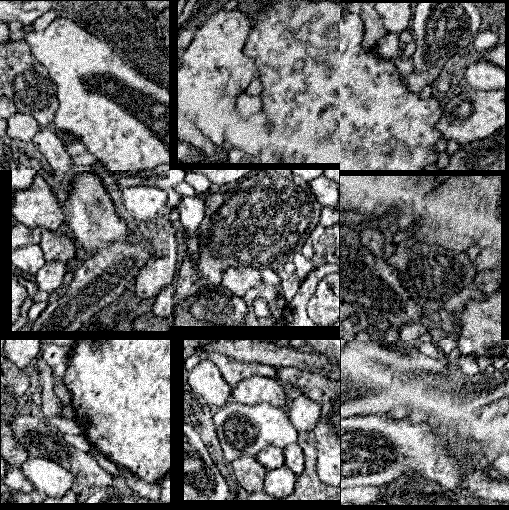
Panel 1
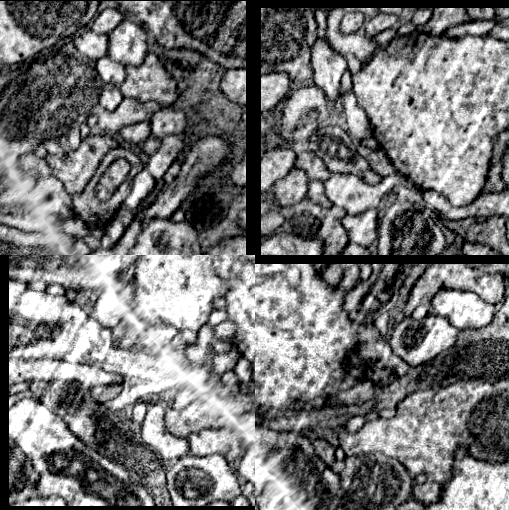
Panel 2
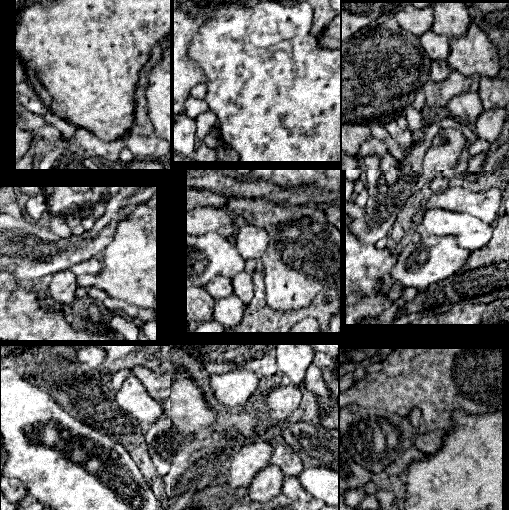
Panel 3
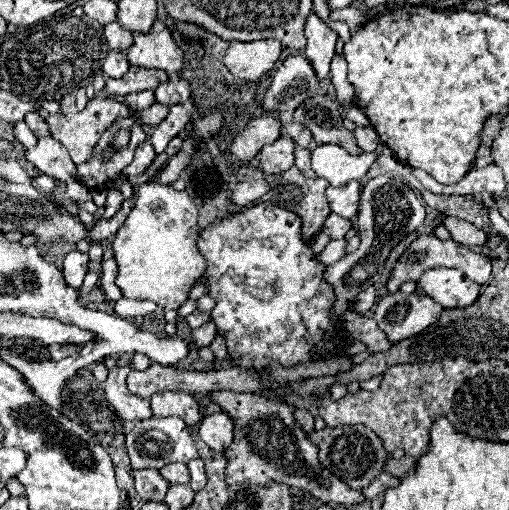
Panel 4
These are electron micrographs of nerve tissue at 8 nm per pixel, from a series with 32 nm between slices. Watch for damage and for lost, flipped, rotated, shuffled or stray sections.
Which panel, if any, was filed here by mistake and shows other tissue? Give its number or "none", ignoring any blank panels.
none

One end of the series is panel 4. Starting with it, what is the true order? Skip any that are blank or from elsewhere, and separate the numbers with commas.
4, 2, 3, 1

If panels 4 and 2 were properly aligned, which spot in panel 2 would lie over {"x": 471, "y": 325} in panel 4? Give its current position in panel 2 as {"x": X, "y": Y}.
{"x": 486, "y": 347}

